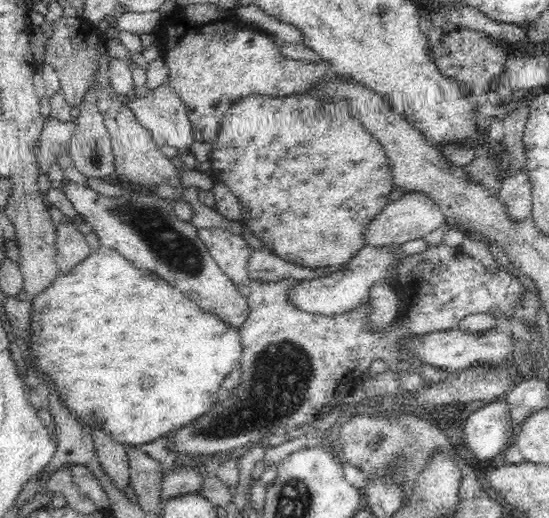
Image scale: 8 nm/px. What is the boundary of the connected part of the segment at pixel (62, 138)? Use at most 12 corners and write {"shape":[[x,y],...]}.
{"shape":[[74,119],[45,121],[35,147],[40,174],[48,174],[66,147]]}

